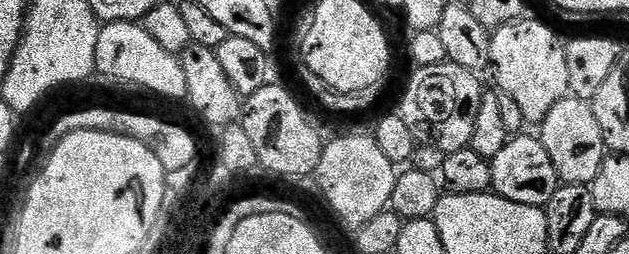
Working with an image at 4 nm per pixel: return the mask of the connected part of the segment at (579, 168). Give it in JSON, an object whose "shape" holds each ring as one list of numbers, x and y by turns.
{"shape":[[572,96,562,98,553,104,549,116,545,116,538,130,537,137,543,143,545,152,549,152,549,160,553,160,553,168,557,168,560,183,590,186,597,172,601,172,601,164,609,156,601,124,597,124,594,105]]}

